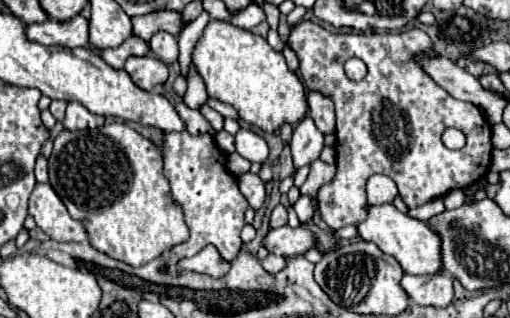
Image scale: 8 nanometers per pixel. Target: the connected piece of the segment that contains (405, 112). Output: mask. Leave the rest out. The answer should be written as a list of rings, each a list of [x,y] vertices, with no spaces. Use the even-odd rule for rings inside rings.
[[[302,21],[298,23],[290,37],[290,47],[300,59],[300,75],[308,89],[318,89],[334,99],[336,105],[336,177],[320,187],[320,215],[330,229],[340,229],[344,225],[354,225],[366,217],[366,181],[368,177],[382,173],[394,179],[400,197],[408,207],[424,205],[432,199],[444,197],[452,189],[468,189],[482,181],[490,171],[492,161],[492,125],[484,119],[480,107],[458,101],[448,91],[438,87],[416,63],[412,53],[418,49],[432,49],[432,41],[420,29],[404,31],[400,35],[364,35],[364,33],[332,33],[318,23]],[[350,57],[358,57],[368,65],[368,75],[362,81],[350,81],[344,73],[344,63]],[[446,127],[456,127],[466,135],[466,145],[458,151],[450,151],[442,143],[442,131]]]

